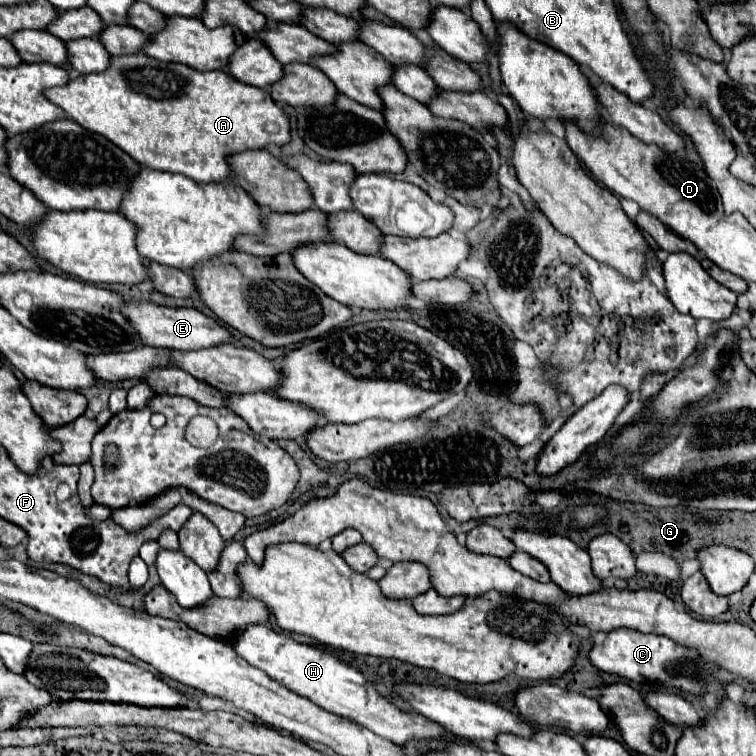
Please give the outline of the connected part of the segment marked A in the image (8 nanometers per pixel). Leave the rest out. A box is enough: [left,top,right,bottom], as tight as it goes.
[44,52,290,182]

